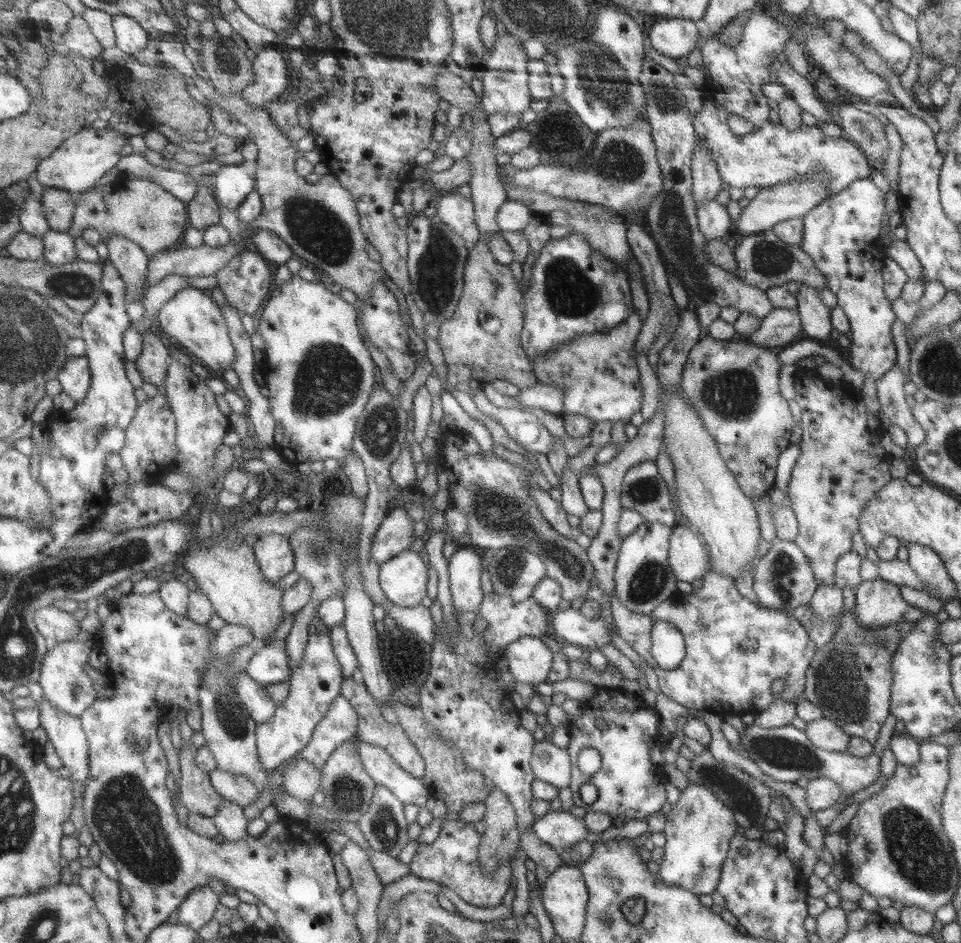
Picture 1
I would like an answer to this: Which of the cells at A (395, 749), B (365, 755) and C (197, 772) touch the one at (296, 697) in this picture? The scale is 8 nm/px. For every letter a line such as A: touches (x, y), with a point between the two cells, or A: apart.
A: touches (341, 685)
B: apart
C: apart

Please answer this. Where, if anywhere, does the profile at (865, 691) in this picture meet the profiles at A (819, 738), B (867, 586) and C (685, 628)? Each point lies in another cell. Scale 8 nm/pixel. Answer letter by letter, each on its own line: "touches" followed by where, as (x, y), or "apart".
A: touches (836, 725)
B: touches (870, 628)
C: touches (806, 669)

